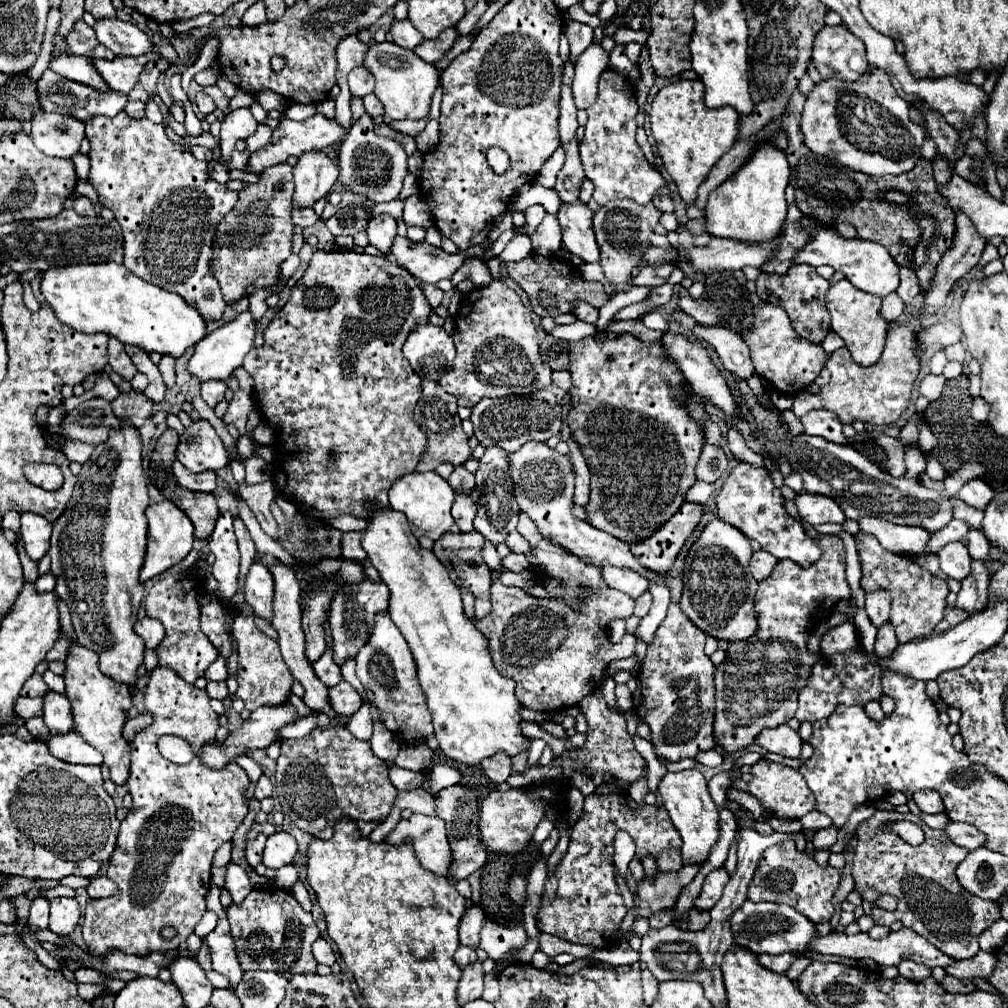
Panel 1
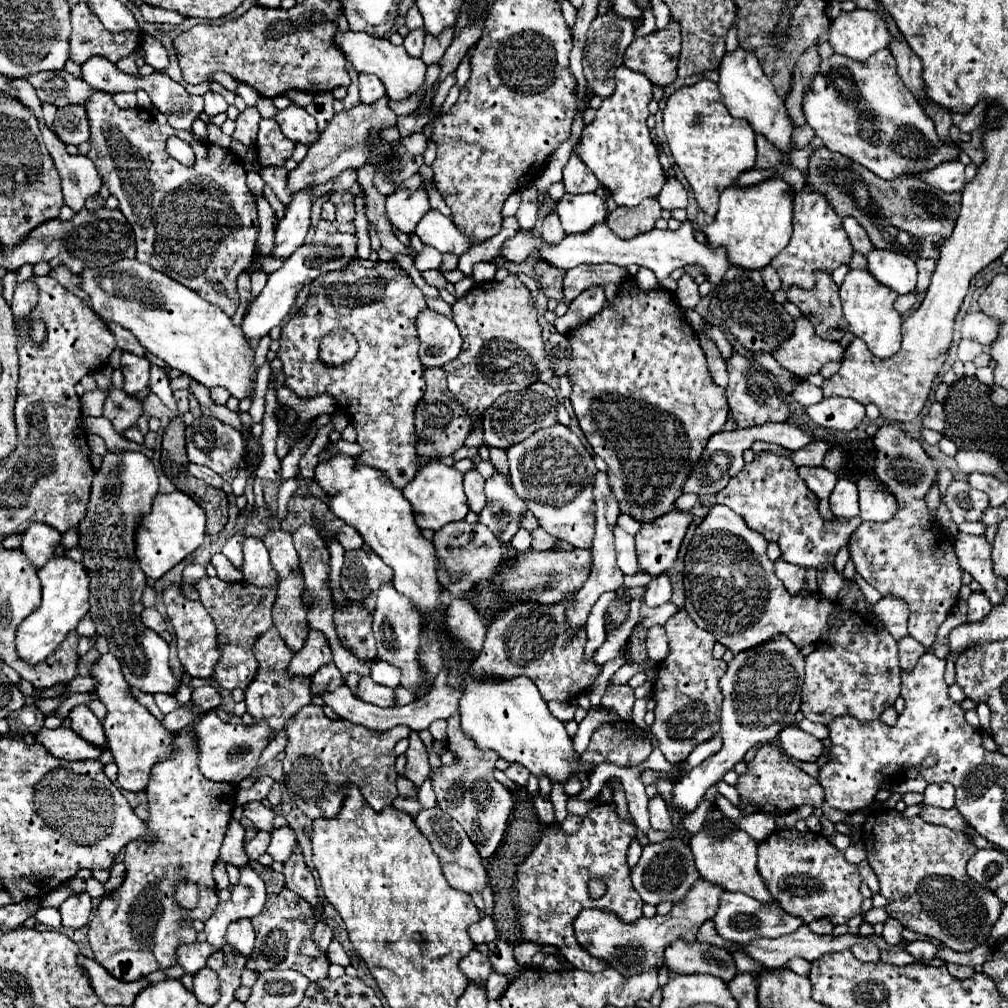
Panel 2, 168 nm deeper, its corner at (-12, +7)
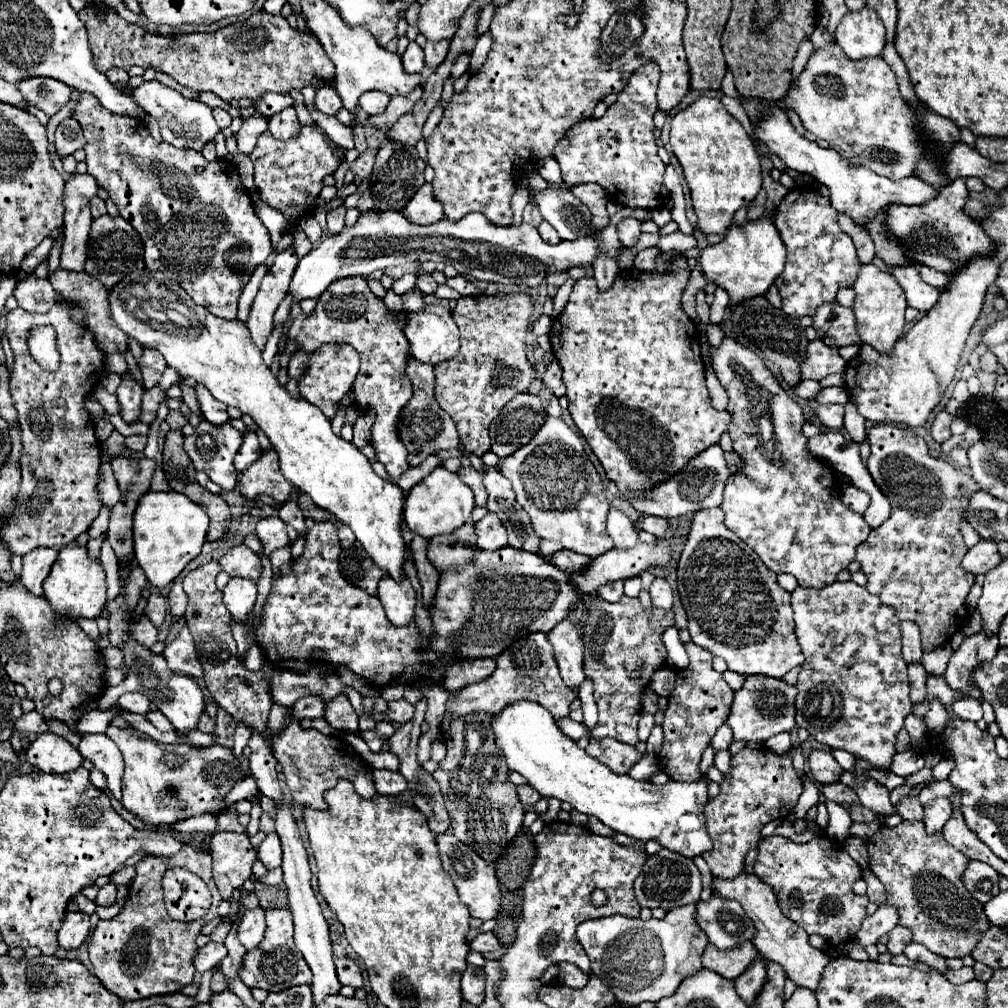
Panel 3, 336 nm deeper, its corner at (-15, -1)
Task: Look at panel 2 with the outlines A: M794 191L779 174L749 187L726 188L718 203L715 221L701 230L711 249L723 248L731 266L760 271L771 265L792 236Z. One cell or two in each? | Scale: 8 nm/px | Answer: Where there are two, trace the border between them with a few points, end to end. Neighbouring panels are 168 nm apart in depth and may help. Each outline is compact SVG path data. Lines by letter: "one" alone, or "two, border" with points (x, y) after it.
A: one

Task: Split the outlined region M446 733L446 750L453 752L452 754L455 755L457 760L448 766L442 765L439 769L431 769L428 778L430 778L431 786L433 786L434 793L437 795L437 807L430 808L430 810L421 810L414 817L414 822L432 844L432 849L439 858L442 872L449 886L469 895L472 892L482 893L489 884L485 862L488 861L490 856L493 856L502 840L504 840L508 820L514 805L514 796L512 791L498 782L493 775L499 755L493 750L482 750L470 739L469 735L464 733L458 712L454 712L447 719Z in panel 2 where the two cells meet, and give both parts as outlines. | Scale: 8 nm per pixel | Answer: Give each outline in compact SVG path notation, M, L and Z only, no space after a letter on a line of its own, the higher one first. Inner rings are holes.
M454 712L447 719L446 733L446 750L453 752L457 760L448 766L442 765L439 769L431 769L428 778L437 795L437 807L447 812L463 827L479 855L486 862L504 840L514 805L514 796L512 791L498 782L493 775L499 755L493 750L482 750L469 735L464 733L458 712Z
M439 807L421 810L414 817L414 822L416 827L432 844L432 849L439 858L442 872L449 886L454 890L466 892L469 895L472 892L482 893L489 884L486 863L479 855L473 841L469 839L469 835L463 830L463 827Z

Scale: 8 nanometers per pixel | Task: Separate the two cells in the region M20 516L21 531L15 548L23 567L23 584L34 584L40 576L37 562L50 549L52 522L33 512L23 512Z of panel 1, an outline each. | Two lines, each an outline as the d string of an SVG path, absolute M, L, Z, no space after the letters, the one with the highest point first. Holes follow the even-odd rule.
M23 512L20 516L24 549L32 561L38 562L50 549L52 522L33 512Z
M20 533L17 535L17 541L15 543L15 548L17 554L21 561L21 567L23 567L23 584L26 585L28 583L35 583L38 577L40 576L38 570L38 563L36 561L32 561L32 559L26 553L24 549L24 541L22 540L22 535Z

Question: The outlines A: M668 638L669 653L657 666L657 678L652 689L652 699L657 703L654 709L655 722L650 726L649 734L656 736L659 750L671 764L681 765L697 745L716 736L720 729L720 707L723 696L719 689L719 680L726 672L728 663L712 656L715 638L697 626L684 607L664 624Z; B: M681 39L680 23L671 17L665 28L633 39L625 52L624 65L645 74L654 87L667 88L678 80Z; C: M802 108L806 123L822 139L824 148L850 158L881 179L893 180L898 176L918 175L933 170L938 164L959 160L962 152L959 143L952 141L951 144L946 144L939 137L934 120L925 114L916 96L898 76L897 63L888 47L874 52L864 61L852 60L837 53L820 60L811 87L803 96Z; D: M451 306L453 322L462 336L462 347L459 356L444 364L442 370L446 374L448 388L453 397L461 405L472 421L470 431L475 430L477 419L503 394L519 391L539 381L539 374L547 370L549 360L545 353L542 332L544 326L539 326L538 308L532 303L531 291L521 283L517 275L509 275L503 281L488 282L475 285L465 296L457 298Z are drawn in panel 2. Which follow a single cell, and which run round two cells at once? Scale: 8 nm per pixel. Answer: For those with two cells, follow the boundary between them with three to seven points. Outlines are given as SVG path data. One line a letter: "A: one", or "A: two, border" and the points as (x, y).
A: one
B: one
C: one
D: one

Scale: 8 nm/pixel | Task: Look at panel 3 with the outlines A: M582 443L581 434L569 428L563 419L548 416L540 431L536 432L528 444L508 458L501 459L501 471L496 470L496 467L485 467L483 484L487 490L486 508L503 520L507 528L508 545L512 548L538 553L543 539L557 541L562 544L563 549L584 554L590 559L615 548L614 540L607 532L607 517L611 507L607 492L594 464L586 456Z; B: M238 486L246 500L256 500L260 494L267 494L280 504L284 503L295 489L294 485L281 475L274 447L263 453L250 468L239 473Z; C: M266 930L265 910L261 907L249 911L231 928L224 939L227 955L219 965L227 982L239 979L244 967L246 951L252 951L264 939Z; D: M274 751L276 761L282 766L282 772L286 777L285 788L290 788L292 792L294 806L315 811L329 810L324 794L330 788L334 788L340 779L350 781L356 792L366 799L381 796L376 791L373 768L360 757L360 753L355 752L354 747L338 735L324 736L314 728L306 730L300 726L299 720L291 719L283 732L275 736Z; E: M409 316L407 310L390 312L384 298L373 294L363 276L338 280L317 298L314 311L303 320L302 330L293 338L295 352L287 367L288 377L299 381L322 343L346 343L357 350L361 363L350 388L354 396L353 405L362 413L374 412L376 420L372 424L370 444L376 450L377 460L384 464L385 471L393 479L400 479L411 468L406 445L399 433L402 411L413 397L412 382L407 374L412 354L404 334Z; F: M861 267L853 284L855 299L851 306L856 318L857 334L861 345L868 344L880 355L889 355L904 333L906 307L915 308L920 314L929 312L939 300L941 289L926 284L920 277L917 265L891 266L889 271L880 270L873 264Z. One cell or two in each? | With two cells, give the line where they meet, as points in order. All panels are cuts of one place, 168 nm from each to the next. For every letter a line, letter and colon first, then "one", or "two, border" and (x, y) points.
A: two, border (501, 471), (510, 482), (515, 501), (527, 514), (533, 532), (541, 538)
B: one
C: two, border (236, 926), (236, 938), (247, 950)
D: one
E: one
F: two, border (889, 271), (905, 295), (908, 305)

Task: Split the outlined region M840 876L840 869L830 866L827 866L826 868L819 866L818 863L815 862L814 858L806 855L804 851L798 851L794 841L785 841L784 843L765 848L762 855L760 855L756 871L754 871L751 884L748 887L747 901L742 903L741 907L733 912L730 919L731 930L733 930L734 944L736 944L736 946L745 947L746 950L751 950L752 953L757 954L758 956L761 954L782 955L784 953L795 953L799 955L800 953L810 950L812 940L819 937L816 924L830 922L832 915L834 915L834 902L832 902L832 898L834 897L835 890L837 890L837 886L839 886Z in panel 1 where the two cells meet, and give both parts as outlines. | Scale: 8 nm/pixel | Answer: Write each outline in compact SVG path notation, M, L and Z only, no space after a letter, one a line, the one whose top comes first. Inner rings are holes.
M785 841L763 850L748 887L748 899L784 903L808 917L813 924L830 922L834 915L832 898L839 886L840 876L840 869L819 866L814 858L798 851L794 841Z
M747 898L747 901L733 912L730 926L733 930L734 944L745 947L746 950L751 950L758 956L784 953L799 955L810 950L812 940L819 937L816 924L813 924L808 917L789 905L773 901L753 902Z

